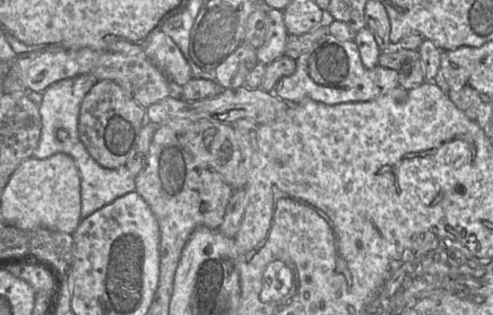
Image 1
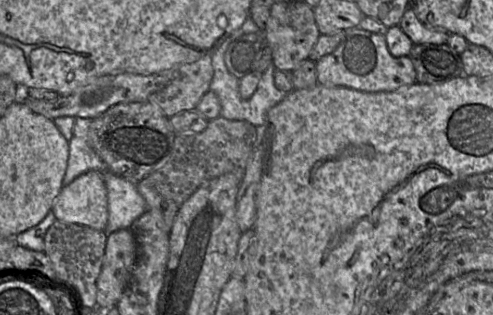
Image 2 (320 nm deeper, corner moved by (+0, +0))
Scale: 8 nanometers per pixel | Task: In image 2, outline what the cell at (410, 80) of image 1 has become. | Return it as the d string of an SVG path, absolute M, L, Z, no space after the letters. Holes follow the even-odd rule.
M414 44L410 54L416 82L431 84L463 76L460 55L445 44Z

